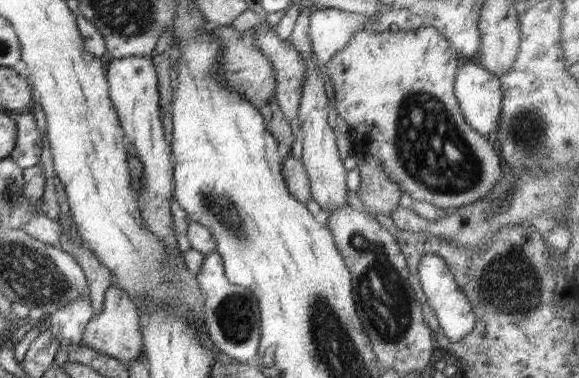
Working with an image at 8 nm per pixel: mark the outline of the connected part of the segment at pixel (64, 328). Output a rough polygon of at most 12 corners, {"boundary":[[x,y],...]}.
{"boundary":[[82,298],[46,316],[62,348],[81,343],[94,312]]}

